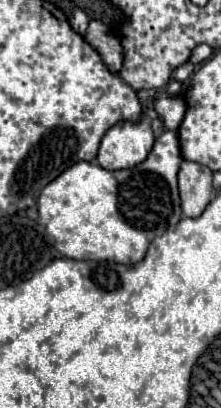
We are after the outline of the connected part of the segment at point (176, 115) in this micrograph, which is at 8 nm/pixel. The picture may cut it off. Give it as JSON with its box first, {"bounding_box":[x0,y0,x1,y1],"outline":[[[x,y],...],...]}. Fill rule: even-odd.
{"bounding_box":[154,96,186,130],"outline":[[[178,96],[156,98],[154,110],[158,112],[163,124],[169,130],[177,130],[186,113],[186,104]]]}

